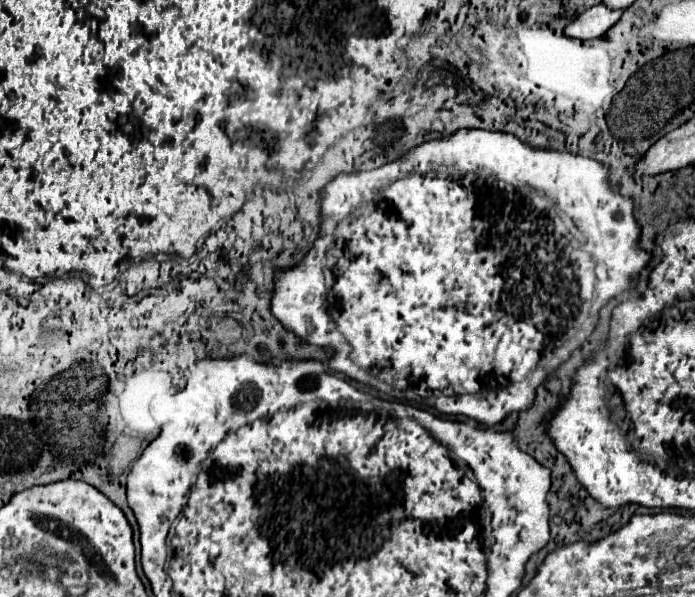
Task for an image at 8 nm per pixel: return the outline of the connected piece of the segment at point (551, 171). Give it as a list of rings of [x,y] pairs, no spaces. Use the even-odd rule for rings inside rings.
[[[460,128],[458,132],[454,132],[446,138],[422,142],[420,146],[414,146],[412,150],[402,154],[400,158],[396,158],[396,160],[392,160],[376,170],[338,174],[334,180],[330,180],[320,190],[322,228],[320,228],[320,236],[316,238],[314,246],[292,268],[286,268],[286,270],[274,268],[274,290],[272,290],[272,300],[270,300],[270,312],[286,330],[294,332],[302,340],[302,344],[330,348],[332,350],[330,368],[334,372],[340,370],[350,379],[358,380],[366,386],[372,386],[378,392],[384,392],[392,398],[422,402],[426,406],[436,408],[440,414],[466,416],[466,418],[472,418],[484,426],[494,426],[494,424],[502,422],[504,418],[508,418],[512,412],[524,412],[524,410],[532,408],[532,404],[536,400],[536,388],[560,364],[564,364],[576,348],[580,348],[585,340],[588,340],[588,336],[596,330],[602,306],[610,298],[624,294],[626,290],[632,290],[634,278],[648,266],[648,262],[652,258],[650,252],[640,248],[640,224],[634,216],[634,200],[630,196],[618,194],[610,186],[608,176],[610,176],[610,168],[604,162],[592,160],[588,156],[536,148],[536,146],[530,146],[530,144],[518,140],[518,136],[514,136],[510,132],[476,130],[476,128]],[[362,200],[384,200],[384,206],[374,208],[374,204],[364,204],[364,206],[354,210],[354,204],[362,204]],[[544,208],[552,214],[558,214],[558,218],[564,220],[566,224],[572,224],[570,232],[576,236],[580,250],[592,254],[592,258],[596,262],[596,278],[598,278],[594,284],[592,300],[582,298],[580,284],[578,284],[576,276],[572,274],[572,260],[570,260],[572,248],[570,248],[570,244],[562,244],[560,238],[556,238],[554,222],[544,212]],[[310,268],[314,268],[316,276],[310,276]]]

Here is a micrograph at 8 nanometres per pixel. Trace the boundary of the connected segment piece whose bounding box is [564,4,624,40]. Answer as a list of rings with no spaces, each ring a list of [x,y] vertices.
[[[596,4],[588,8],[586,12],[582,12],[574,22],[570,22],[564,34],[570,38],[580,38],[580,40],[598,38],[620,20],[622,12],[624,12],[622,8],[608,8],[606,4]]]

